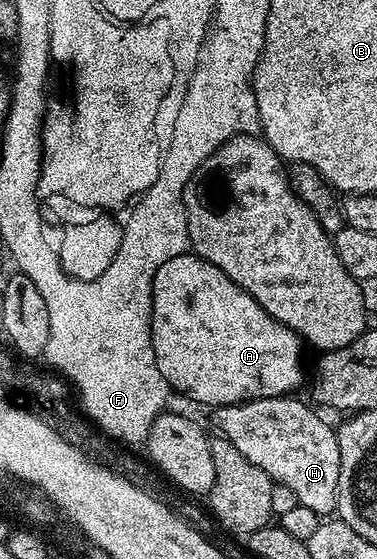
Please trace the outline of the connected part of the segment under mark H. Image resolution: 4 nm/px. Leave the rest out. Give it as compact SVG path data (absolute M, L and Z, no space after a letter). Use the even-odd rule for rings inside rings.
M290 395L245 400L241 404L224 404L216 407L215 424L218 431L253 466L261 466L276 484L289 486L297 494L300 504L309 506L320 518L336 511L341 450L337 446L337 432L330 428L310 403L291 400Z

